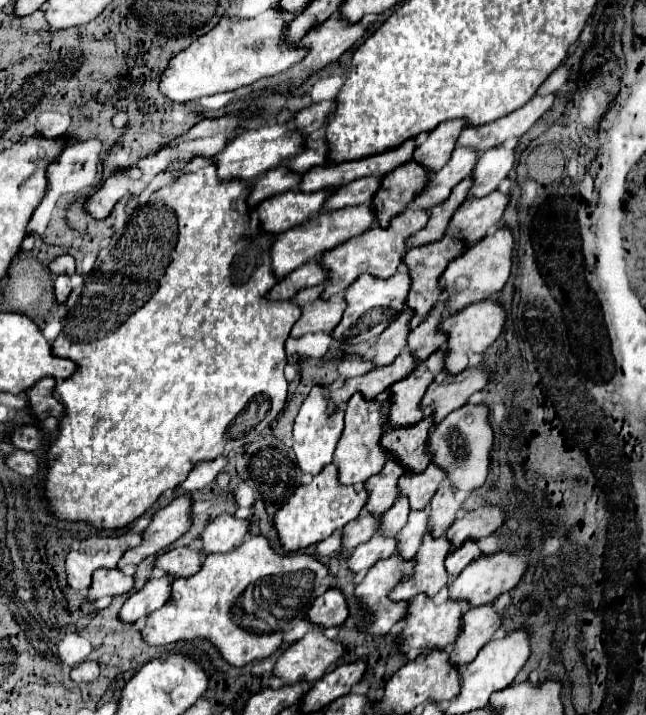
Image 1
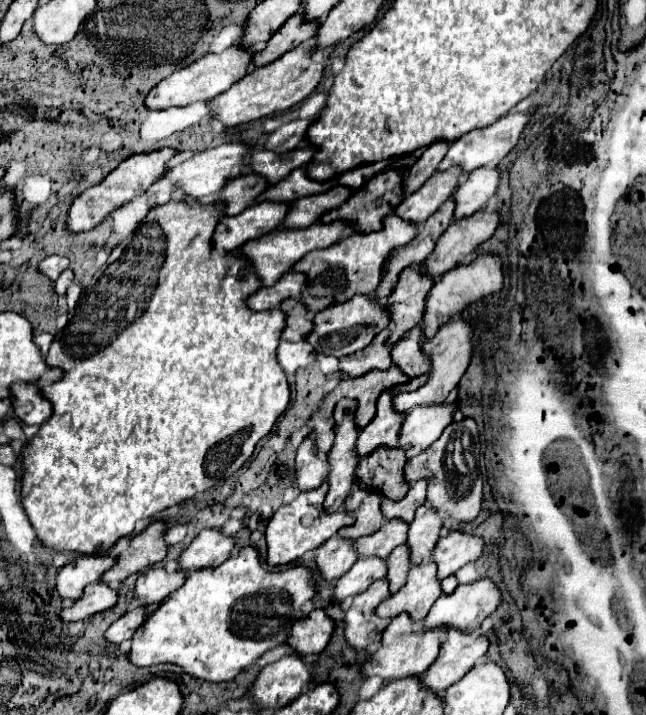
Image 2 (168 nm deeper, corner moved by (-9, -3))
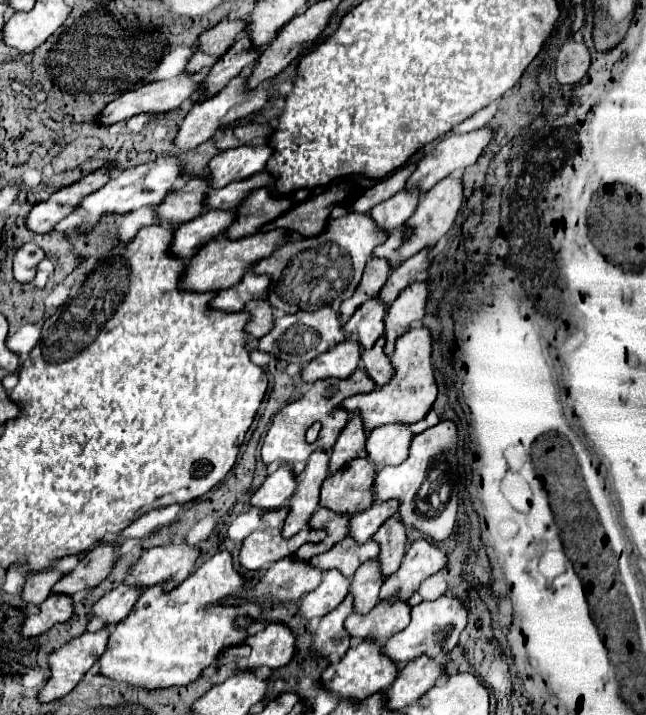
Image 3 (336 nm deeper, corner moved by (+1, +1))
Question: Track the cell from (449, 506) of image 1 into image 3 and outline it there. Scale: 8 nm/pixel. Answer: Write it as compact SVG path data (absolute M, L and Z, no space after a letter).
M392 516L390 520L386 520L386 524L382 524L382 528L372 536L372 540L376 540L382 548L378 554L382 574L390 576L400 568L402 556L406 554L406 542L408 542L406 526L398 516Z

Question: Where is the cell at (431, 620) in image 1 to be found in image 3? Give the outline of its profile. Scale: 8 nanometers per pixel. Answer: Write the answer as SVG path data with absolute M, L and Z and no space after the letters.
M362 640L360 644L348 648L348 652L340 658L340 662L330 664L324 674L324 688L330 690L332 694L338 694L342 698L366 698L374 692L384 692L390 688L392 680L396 678L396 674L400 672L400 664L394 664L394 660L386 660L386 656L382 656L382 646L376 640Z

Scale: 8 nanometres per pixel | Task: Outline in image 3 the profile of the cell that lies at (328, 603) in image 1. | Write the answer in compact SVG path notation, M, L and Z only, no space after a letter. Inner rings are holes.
M274 622L268 624L264 632L258 632L254 636L250 636L244 644L226 648L222 652L222 656L218 658L218 666L224 666L228 662L236 662L240 670L254 670L260 666L268 666L268 668L280 668L286 666L294 654L298 650L298 642L296 642L296 634L290 626ZM242 646L248 646L248 654L244 654Z

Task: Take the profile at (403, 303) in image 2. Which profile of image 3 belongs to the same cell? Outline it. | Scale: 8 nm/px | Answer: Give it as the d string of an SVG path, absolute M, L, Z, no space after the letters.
M378 296L374 300L366 300L352 318L344 324L344 332L348 338L358 340L364 348L372 348L374 342L384 336L382 332L382 316L386 316L386 306Z

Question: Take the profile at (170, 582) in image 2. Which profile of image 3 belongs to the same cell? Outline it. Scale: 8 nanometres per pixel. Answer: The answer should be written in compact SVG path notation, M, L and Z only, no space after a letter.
M120 584L118 588L114 588L112 592L104 594L96 606L90 610L90 618L100 616L106 620L108 626L118 624L122 618L128 616L130 608L134 608L134 600L138 600L142 592L138 592L138 588L130 588L130 584Z

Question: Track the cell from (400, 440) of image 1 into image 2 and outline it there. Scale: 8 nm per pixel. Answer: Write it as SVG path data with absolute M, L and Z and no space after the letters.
M378 448L358 462L356 482L384 498L400 500L408 492L408 484L404 482L404 464L406 452L400 452L400 448Z

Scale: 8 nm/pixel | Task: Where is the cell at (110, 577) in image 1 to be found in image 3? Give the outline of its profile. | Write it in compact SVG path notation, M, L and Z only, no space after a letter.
M52 594L50 600L40 604L38 614L28 614L22 626L24 638L40 636L42 632L50 630L58 622L66 622L74 614L74 600L68 594Z

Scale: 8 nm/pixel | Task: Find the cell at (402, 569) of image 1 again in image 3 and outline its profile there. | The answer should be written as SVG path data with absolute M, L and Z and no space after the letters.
M346 596L340 606L336 606L332 612L328 612L316 634L314 634L314 652L320 656L330 658L332 662L338 662L342 654L346 654L346 650L350 648L350 634L344 628L346 618L354 612L354 604L352 604L352 596Z

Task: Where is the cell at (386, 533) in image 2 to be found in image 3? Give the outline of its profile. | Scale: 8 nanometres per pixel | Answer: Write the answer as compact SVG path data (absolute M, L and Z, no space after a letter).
M348 536L338 544L334 544L334 548L330 548L328 552L314 556L310 562L322 570L338 568L344 576L352 576L362 562L376 556L378 556L378 544L374 544L374 540L368 540L366 544L354 544L354 540L350 540Z

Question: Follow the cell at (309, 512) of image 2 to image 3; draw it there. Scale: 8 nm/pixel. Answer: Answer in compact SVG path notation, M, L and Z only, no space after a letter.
M282 506L278 512L266 512L264 520L270 524L268 530L256 528L242 544L240 564L246 570L260 570L266 564L274 564L276 560L294 554L306 542L320 542L326 536L326 530L320 528L304 528L292 538L282 536L282 524L286 520L288 508Z

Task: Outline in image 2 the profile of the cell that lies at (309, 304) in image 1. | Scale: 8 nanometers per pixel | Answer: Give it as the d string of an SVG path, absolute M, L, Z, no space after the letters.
M288 298L278 308L286 314L282 340L288 340L288 342L304 340L304 336L308 336L308 332L312 330L312 314L308 314L304 304L298 304L296 300Z

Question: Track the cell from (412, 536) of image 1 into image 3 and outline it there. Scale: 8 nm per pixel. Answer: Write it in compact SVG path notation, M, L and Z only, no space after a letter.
M378 558L368 560L358 568L358 572L352 576L350 594L354 596L354 610L360 614L370 612L378 604L378 594L384 584L384 576L378 564Z

